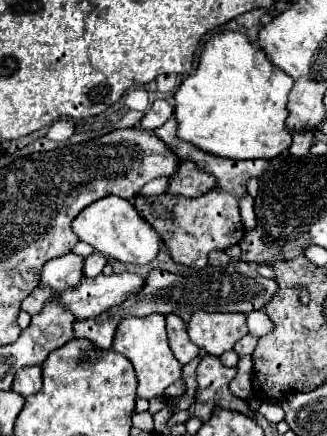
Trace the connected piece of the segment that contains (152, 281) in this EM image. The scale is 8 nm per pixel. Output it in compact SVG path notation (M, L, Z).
M232 260L226 268L214 270L212 274L202 276L180 276L164 270L152 270L142 286L142 290L128 298L126 302L110 308L108 312L100 314L92 320L76 320L74 322L74 336L86 338L96 346L108 350L112 348L112 340L120 320L128 316L150 316L150 314L194 314L200 310L206 312L252 312L266 306L266 302L276 294L278 284L270 278L264 278L256 272L256 264L244 264L242 260Z

